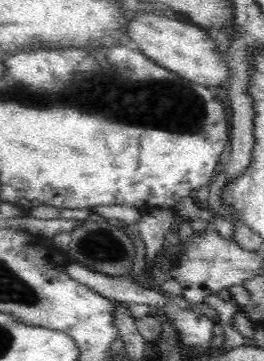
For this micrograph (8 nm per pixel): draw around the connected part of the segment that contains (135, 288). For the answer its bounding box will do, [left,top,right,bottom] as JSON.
[65,262,170,308]

